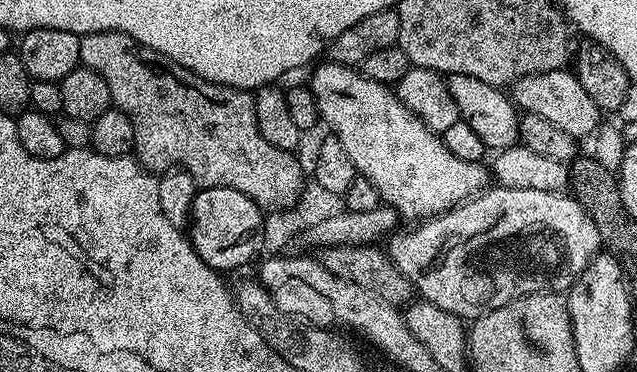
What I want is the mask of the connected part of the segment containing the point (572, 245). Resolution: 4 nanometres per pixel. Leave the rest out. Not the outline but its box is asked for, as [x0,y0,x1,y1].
[391,187,602,319]

